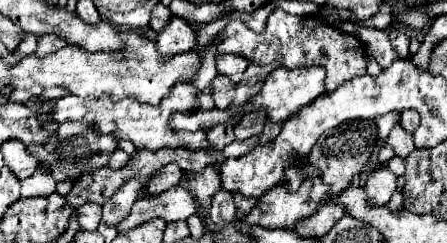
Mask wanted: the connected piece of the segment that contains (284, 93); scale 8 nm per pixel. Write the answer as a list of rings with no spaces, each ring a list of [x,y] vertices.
[[[278,67],[274,69],[264,87],[262,93],[258,93],[246,107],[246,113],[252,111],[254,107],[266,107],[268,111],[268,119],[274,123],[280,123],[292,115],[296,115],[296,111],[300,111],[300,107],[306,107],[308,103],[312,103],[316,97],[324,95],[324,77],[326,71],[324,67],[300,67],[300,69],[286,69],[286,67]]]

